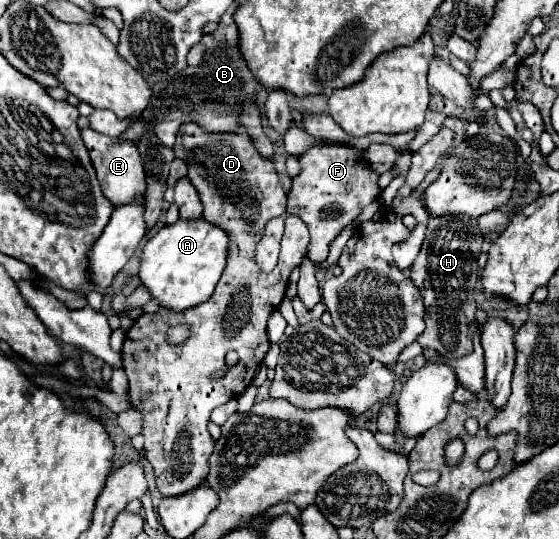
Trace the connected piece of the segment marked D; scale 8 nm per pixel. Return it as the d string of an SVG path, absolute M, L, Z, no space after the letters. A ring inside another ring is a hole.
M186 122L180 126L178 136L180 138L174 144L174 154L188 164L188 178L196 186L204 204L202 216L208 222L222 226L232 236L232 240L230 240L228 266L212 298L208 298L208 302L202 302L200 306L192 306L192 310L182 310L180 318L178 314L172 314L172 310L162 310L162 308L154 314L142 314L134 322L134 326L126 332L126 340L122 346L124 372L130 382L130 388L128 388L130 404L144 418L142 420L142 436L146 438L144 450L146 450L148 462L154 468L156 486L162 496L178 496L204 482L204 474L208 474L208 460L214 450L214 440L208 432L210 412L216 406L226 404L230 398L238 398L252 384L252 378L270 348L270 342L266 336L266 320L284 300L288 276L296 266L300 266L300 260L302 256L306 256L306 246L310 240L308 226L304 226L300 218L296 218L294 214L288 214L286 210L286 192L280 184L278 172L274 170L274 160L264 158L258 152L256 140L248 134L246 126L240 124L236 126L234 132L208 132L208 130L200 130L196 122ZM274 216L286 216L286 250L284 250L286 262L278 262L278 266L272 272L264 274L258 270L252 256L254 256L256 242L260 240L264 232L264 224L268 222L268 218L274 218ZM180 324L190 326L188 340L184 340L178 346L168 344L166 340L168 330ZM230 350L240 354L240 362L236 366L224 364L224 356ZM218 370L224 372L222 378L212 376Z

